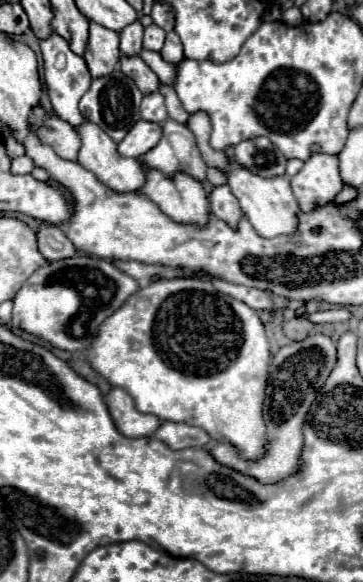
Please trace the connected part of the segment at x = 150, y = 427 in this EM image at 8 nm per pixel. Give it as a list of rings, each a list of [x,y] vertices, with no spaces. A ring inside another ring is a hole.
[[[111,388],[111,392],[105,396],[105,402],[117,430],[129,438],[151,436],[161,424],[157,416],[135,410],[133,398],[121,388]]]

